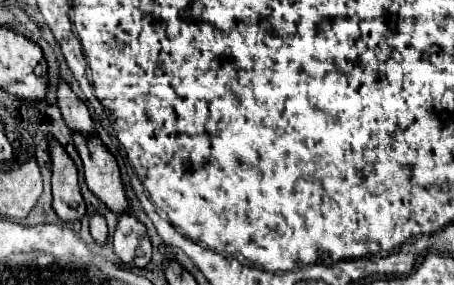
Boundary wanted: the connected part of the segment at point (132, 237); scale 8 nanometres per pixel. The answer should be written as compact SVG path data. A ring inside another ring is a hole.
M122 213L112 235L114 253L120 257L122 263L134 267L146 267L152 257L152 245L146 235L146 227L132 215Z

